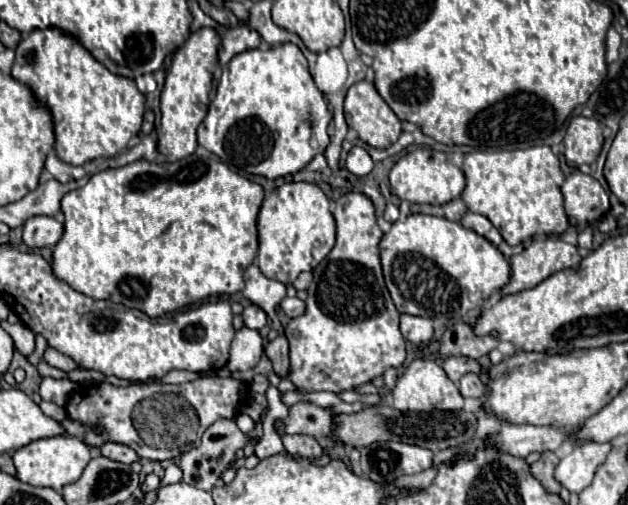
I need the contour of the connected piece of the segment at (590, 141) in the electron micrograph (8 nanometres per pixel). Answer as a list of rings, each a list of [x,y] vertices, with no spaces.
[[[583,115],[571,117],[567,133],[565,133],[565,159],[569,165],[579,167],[583,163],[595,163],[601,147],[603,147],[603,126],[597,119],[587,119]]]

